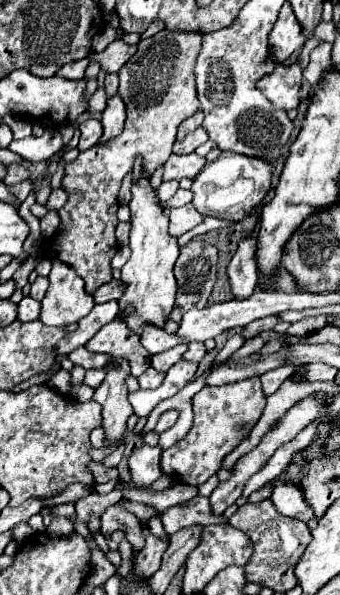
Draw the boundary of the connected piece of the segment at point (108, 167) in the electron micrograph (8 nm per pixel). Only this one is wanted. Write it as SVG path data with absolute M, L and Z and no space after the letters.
M160 30L156 36L144 38L134 58L118 72L120 98L126 102L126 124L122 134L80 152L78 158L66 166L62 186L70 192L70 198L60 208L60 230L52 238L56 242L44 242L44 248L46 244L56 244L56 254L76 268L90 294L112 280L110 262L118 252L114 236L118 224L116 196L122 178L134 166L134 156L140 154L144 168L152 174L172 154L180 122L200 110L194 64L202 50L202 40L204 32L198 30Z

